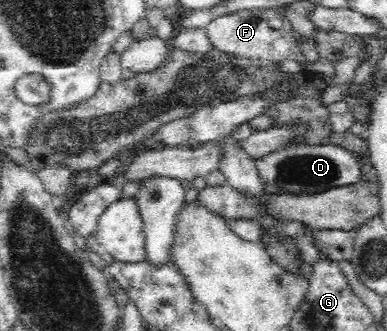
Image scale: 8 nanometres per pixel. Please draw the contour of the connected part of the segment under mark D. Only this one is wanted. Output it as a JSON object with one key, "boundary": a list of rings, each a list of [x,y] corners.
{"boundary":[[[301,140],[291,142],[279,148],[277,151],[267,153],[254,160],[261,184],[271,185],[281,193],[311,196],[335,187],[344,187],[357,183],[360,179],[361,168],[359,160],[339,144],[325,142],[322,144],[310,144]]]}

